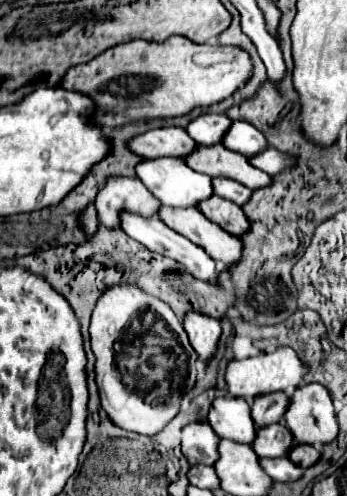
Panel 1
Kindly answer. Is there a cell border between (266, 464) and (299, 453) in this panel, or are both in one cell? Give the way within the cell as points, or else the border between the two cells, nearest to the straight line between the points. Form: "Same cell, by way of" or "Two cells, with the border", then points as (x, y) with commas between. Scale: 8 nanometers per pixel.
Two cells, with the border (287, 456), (288, 459), (290, 459), (290, 461), (294, 463), (294, 465), (301, 467), (303, 470)

